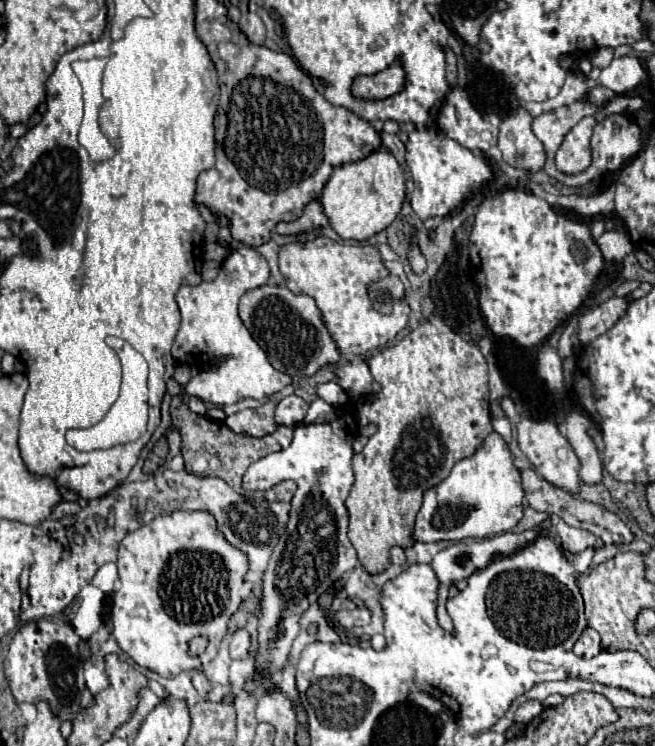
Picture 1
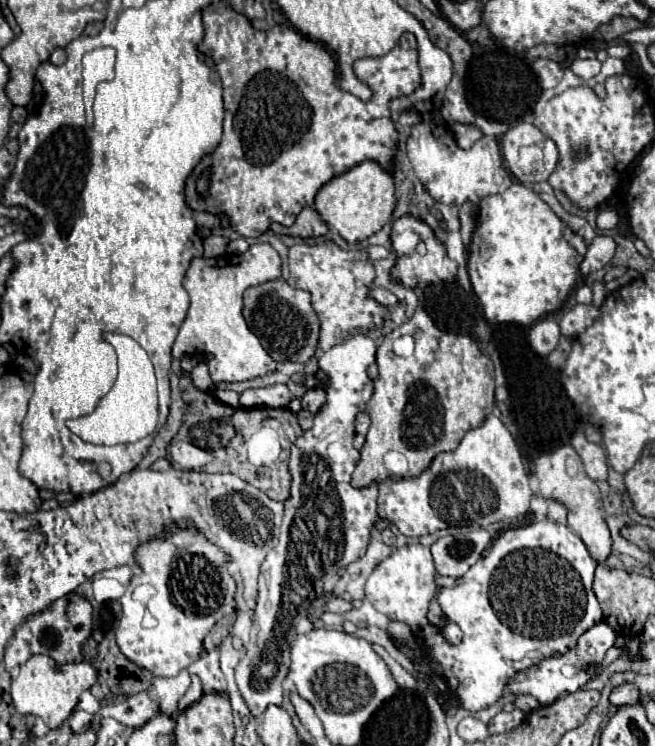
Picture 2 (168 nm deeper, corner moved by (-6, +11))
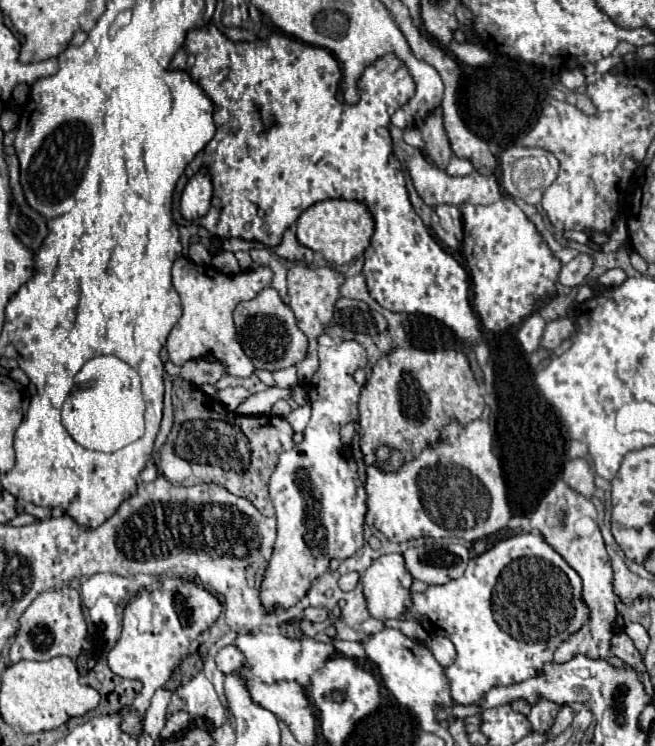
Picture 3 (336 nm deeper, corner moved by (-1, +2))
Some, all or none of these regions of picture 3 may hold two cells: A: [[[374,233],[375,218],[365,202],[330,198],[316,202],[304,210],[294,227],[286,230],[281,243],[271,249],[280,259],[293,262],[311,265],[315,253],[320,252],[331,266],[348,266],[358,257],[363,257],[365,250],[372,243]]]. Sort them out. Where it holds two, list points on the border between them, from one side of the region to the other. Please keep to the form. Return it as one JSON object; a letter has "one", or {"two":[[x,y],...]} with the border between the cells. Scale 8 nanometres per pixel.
{"A":{"two":[[294,227],[296,238],[316,252]]}}

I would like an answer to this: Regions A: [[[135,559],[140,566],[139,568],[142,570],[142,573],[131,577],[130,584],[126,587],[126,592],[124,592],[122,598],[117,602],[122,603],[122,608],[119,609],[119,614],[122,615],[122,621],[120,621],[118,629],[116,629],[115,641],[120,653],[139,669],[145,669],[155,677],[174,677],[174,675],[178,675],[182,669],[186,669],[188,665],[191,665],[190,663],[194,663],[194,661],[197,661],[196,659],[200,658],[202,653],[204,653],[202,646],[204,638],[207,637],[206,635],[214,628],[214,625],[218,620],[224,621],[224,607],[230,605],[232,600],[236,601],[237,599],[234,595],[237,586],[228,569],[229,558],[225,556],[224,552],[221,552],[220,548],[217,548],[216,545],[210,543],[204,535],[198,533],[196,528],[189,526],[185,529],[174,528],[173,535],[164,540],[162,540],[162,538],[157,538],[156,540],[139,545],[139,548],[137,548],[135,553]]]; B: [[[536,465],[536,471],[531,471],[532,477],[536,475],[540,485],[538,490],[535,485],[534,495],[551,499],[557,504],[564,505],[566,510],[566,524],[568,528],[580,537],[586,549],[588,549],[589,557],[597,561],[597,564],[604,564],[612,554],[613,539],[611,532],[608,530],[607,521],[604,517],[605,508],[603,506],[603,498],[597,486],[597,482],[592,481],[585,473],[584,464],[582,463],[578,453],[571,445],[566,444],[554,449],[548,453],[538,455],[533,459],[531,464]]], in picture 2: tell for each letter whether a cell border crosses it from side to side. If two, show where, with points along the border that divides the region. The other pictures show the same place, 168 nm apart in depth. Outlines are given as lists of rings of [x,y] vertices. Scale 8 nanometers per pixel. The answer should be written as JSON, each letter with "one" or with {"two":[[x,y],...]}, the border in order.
{"A":"one","B":"one"}

